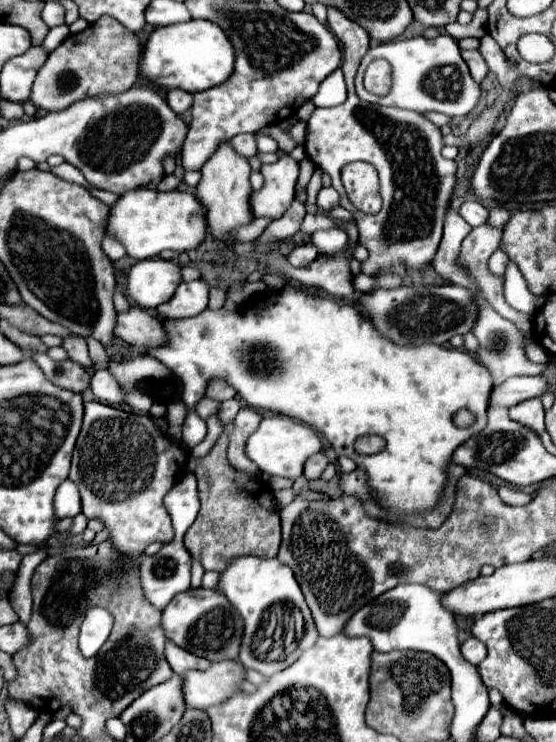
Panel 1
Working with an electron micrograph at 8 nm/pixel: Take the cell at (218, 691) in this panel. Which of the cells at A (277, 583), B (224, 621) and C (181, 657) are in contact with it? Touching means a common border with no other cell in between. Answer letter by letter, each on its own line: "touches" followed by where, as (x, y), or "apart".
A: touches (241, 663)
B: touches (223, 660)
C: touches (197, 669)

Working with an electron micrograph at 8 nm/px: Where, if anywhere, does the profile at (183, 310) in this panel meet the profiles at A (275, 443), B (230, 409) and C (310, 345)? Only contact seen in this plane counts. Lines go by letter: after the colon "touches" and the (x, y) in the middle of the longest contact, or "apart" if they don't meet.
A: apart
B: apart
C: touches (185, 317)

